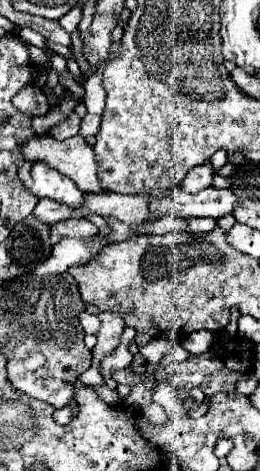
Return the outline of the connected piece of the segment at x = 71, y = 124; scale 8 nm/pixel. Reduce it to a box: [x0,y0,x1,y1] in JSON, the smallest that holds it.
[49,112,81,139]

